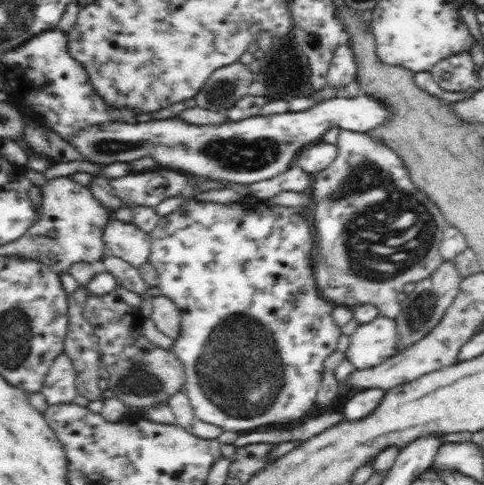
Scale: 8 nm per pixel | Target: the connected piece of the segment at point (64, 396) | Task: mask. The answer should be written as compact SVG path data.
M64 352L51 363L40 392L49 405L73 403L78 394L76 372L72 360Z

